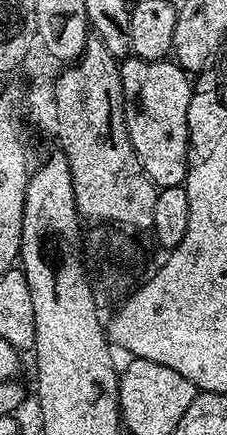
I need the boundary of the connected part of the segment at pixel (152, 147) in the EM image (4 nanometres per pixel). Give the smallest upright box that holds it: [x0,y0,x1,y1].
[120,56,195,188]

